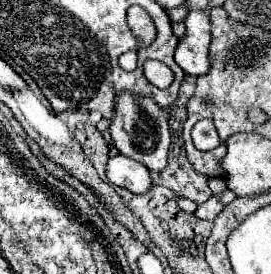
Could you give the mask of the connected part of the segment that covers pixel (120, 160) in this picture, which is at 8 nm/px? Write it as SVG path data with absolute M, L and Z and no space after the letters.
M123 154L115 156L107 164L107 178L111 184L131 190L133 194L145 194L153 184L151 172L137 160Z

